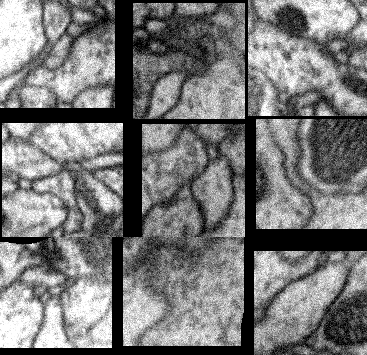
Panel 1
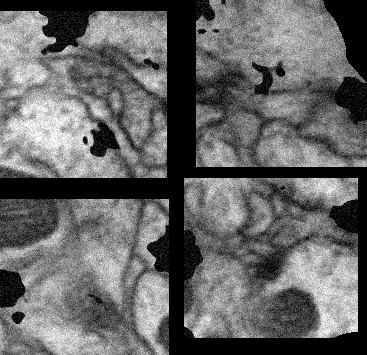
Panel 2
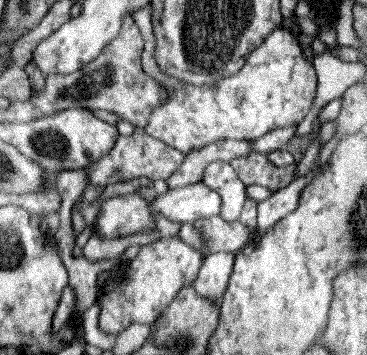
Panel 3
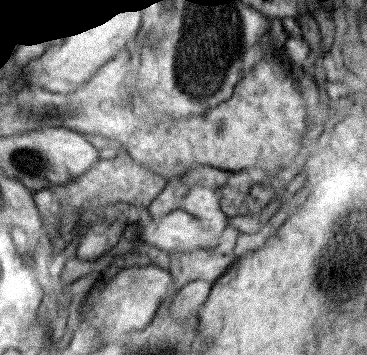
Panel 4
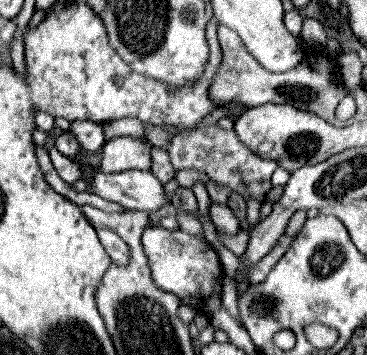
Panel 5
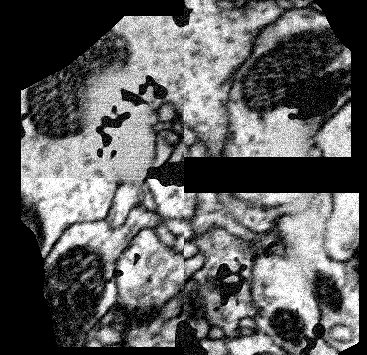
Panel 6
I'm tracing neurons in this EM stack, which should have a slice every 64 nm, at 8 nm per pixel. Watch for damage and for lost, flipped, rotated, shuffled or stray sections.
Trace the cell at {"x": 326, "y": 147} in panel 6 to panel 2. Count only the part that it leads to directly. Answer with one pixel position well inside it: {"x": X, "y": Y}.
{"x": 85, "y": 354}

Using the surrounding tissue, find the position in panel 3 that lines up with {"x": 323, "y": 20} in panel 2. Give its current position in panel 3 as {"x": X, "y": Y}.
{"x": 286, "y": 343}

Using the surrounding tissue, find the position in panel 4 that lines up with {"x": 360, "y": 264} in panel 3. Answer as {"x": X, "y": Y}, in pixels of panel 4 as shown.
{"x": 336, "y": 301}

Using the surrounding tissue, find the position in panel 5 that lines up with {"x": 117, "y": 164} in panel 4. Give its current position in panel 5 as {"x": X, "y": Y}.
{"x": 211, "y": 132}

